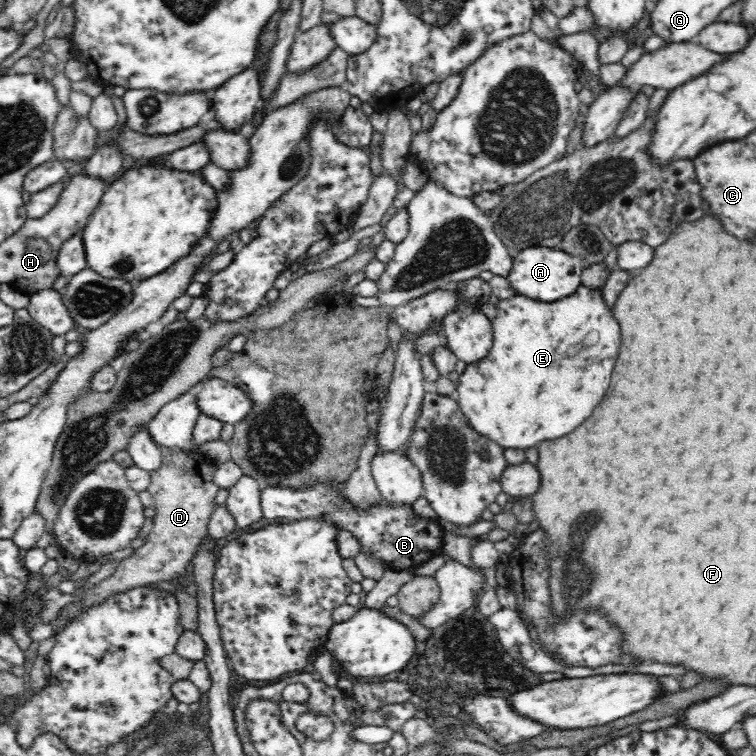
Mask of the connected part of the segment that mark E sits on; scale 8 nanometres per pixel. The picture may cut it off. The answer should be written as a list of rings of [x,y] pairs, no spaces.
[[[582,283],[576,294],[566,296],[558,300],[558,302],[538,302],[538,300],[530,300],[524,295],[517,295],[510,297],[508,300],[501,300],[497,304],[497,314],[494,322],[491,322],[493,328],[494,346],[490,348],[490,354],[486,360],[482,360],[482,364],[468,364],[467,369],[460,375],[459,383],[456,385],[456,398],[459,402],[460,408],[468,421],[470,426],[480,435],[486,436],[498,445],[507,448],[530,448],[541,443],[542,440],[556,440],[562,438],[566,434],[570,434],[572,430],[576,430],[590,414],[592,410],[600,404],[600,400],[604,398],[608,386],[610,386],[610,376],[614,372],[616,360],[618,360],[618,352],[622,346],[622,332],[620,332],[620,324],[612,314],[612,308],[606,304],[604,296],[602,296],[602,288],[597,289],[586,287]]]

